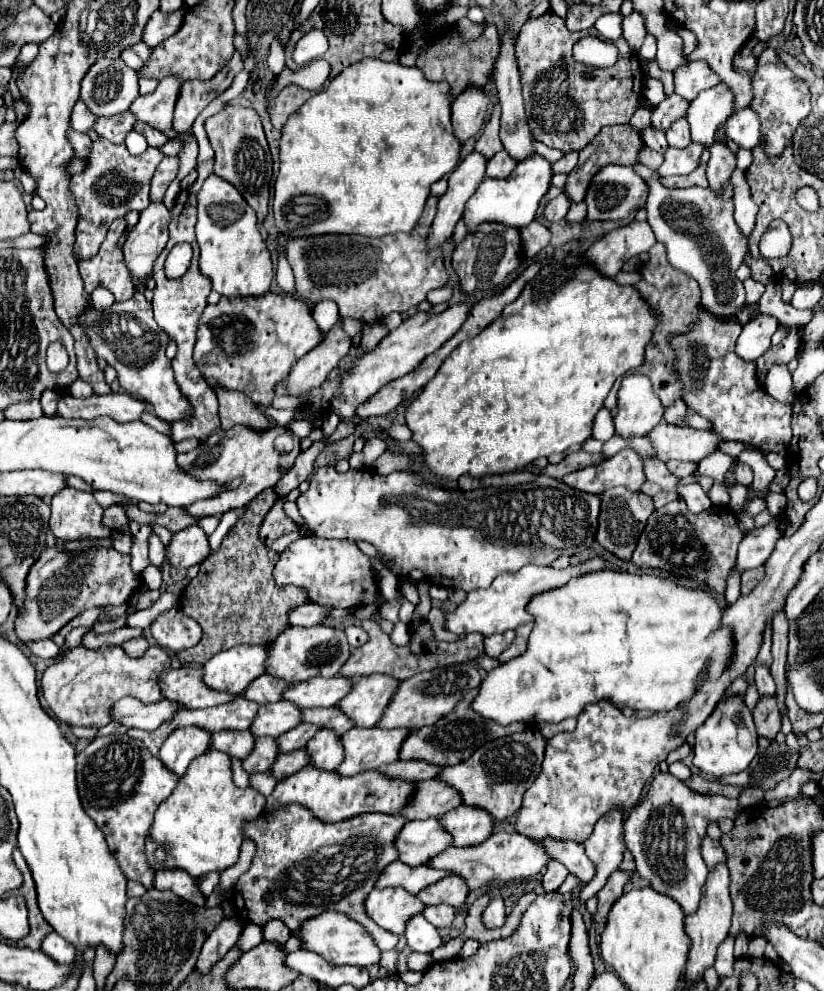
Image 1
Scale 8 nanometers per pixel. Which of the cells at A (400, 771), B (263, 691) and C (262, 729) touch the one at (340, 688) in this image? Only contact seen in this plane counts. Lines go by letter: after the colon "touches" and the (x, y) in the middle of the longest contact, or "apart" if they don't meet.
A: apart
B: touches (283, 691)
C: touches (291, 705)

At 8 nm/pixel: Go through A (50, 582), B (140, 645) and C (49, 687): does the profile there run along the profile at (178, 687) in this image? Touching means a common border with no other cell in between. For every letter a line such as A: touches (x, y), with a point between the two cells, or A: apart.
A: apart
B: apart
C: touches (158, 684)

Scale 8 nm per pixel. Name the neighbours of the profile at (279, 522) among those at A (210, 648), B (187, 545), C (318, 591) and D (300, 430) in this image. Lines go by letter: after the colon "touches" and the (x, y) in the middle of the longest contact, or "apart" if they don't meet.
A: touches (261, 525)
B: apart
C: touches (291, 543)
D: apart

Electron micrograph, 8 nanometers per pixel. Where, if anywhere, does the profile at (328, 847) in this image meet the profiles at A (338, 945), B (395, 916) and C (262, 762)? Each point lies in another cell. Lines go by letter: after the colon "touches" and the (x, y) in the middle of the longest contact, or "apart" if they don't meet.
A: touches (346, 917)
B: touches (370, 918)
C: apart

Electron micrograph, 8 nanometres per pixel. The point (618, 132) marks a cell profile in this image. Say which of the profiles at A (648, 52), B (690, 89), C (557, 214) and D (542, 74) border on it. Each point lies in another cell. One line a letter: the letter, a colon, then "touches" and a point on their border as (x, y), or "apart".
A: apart
B: apart
C: touches (567, 197)
D: touches (599, 132)

